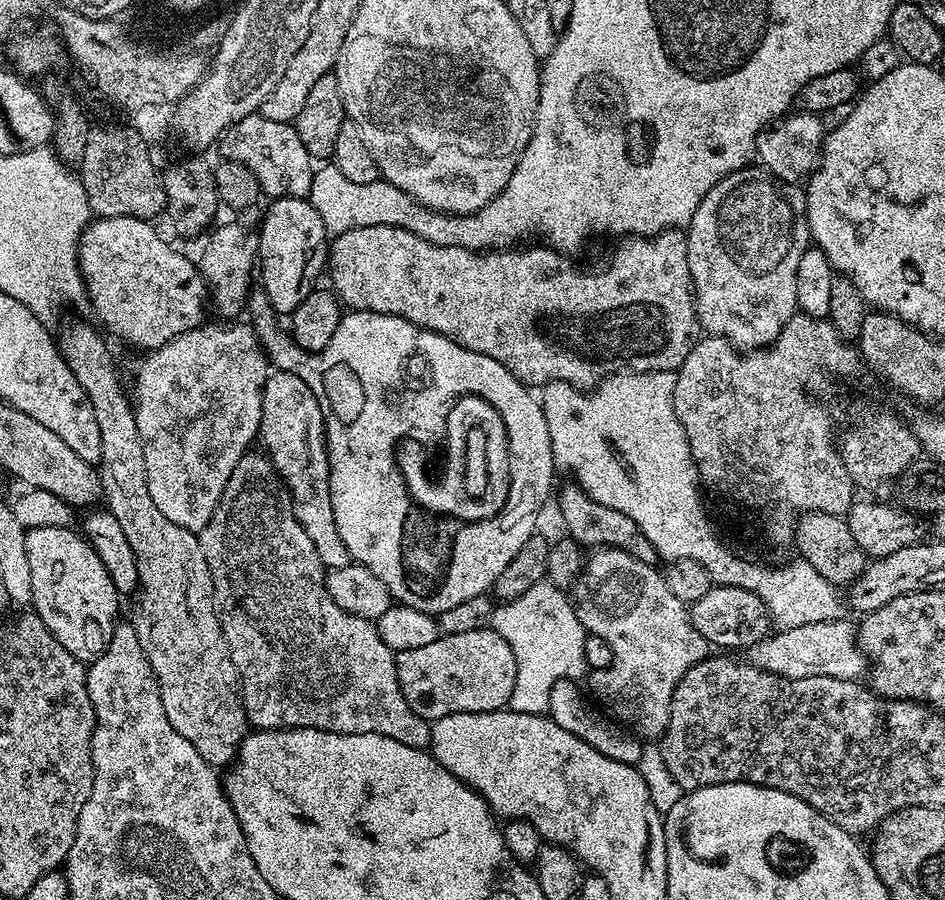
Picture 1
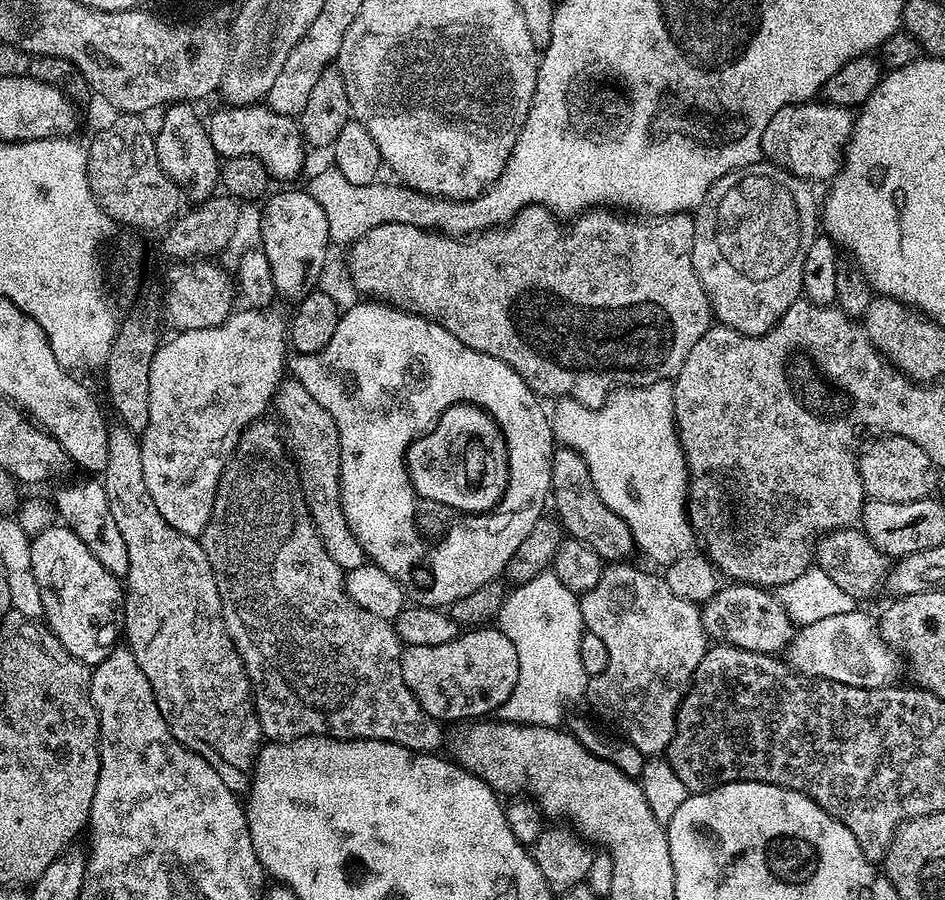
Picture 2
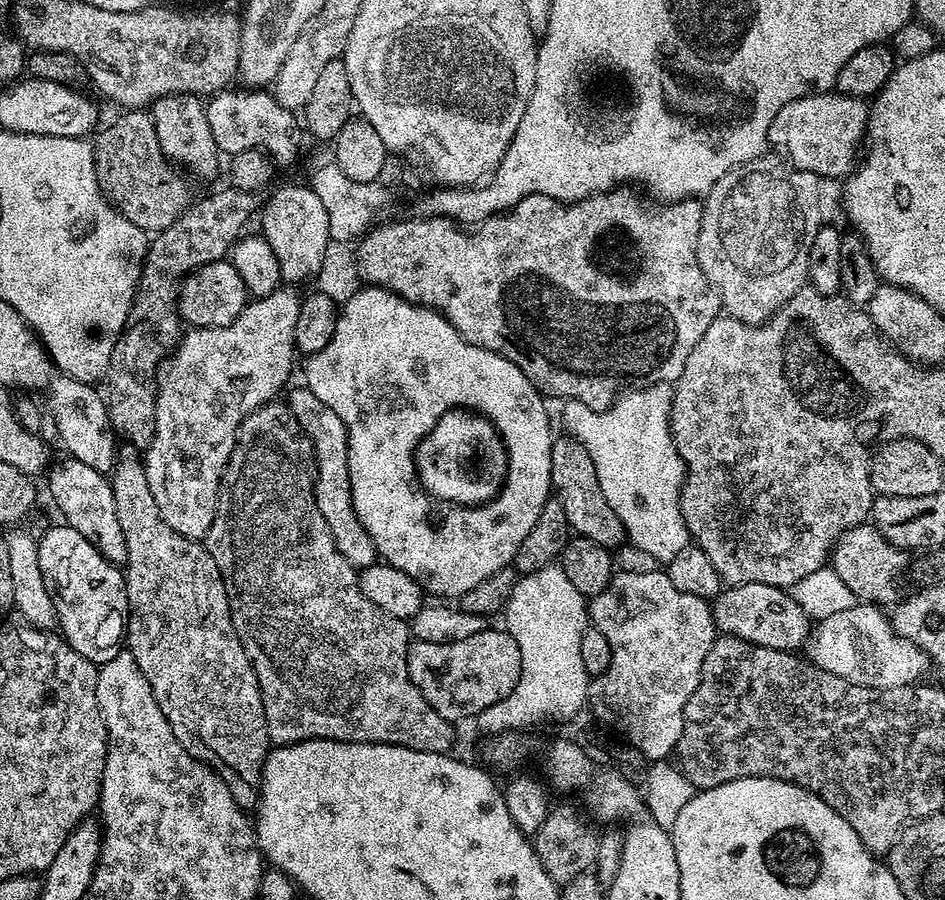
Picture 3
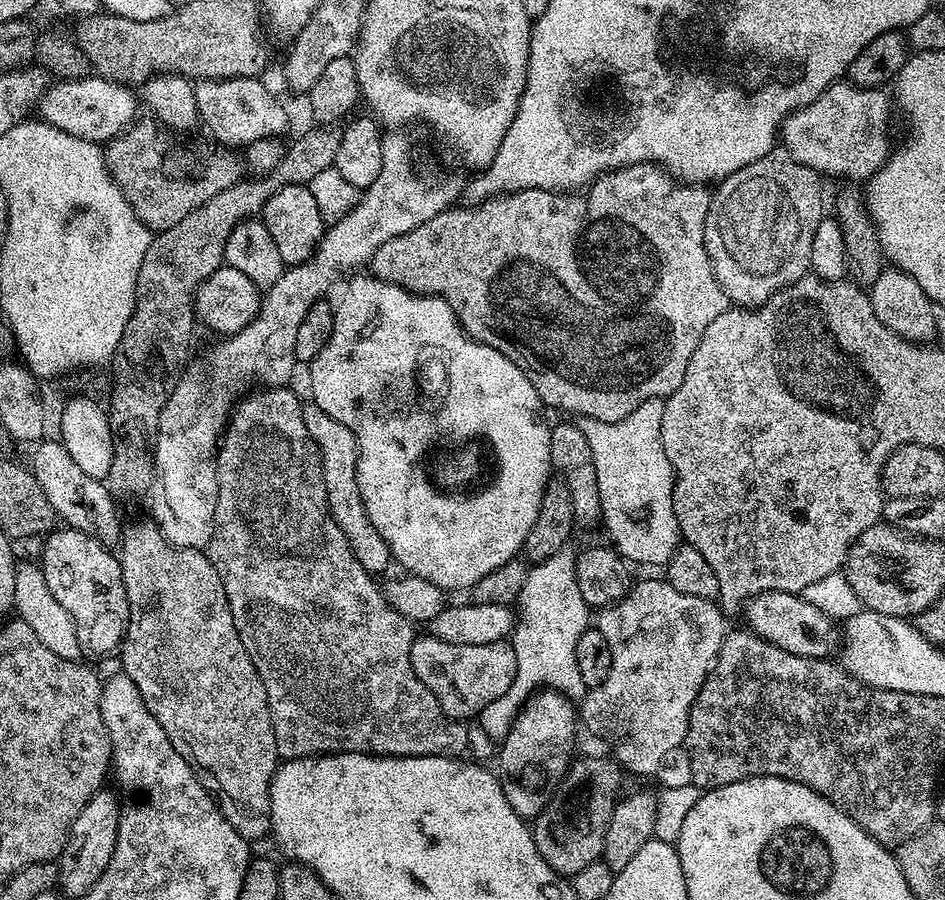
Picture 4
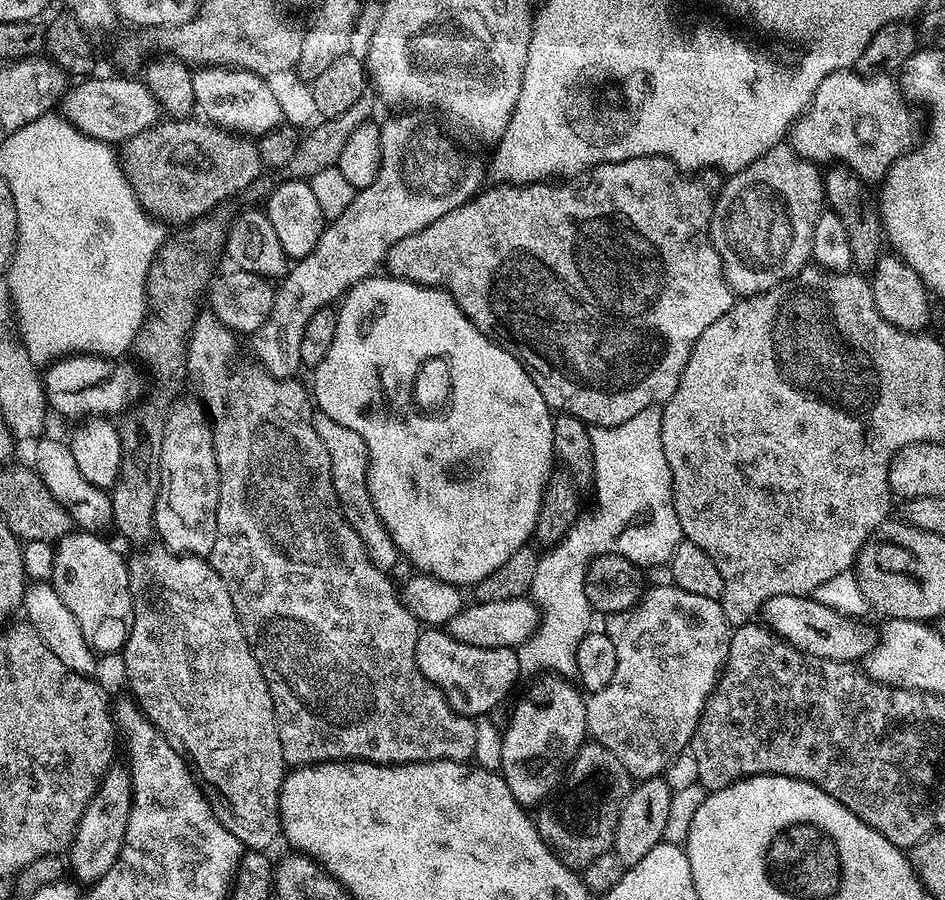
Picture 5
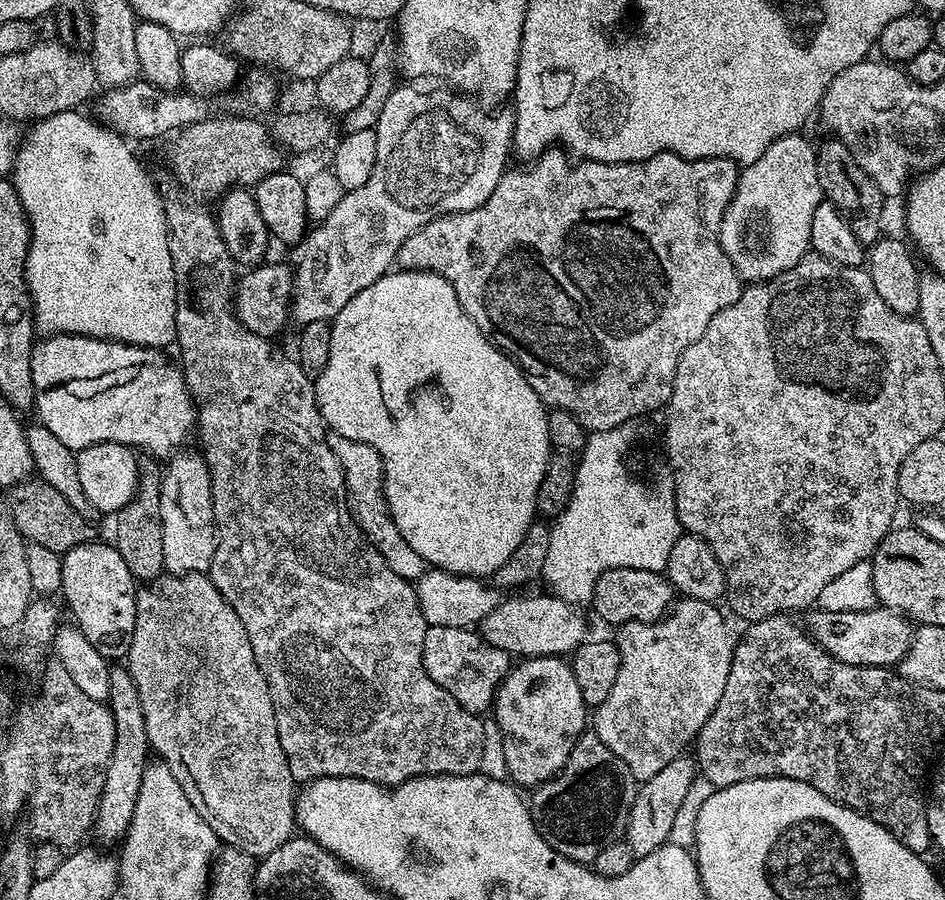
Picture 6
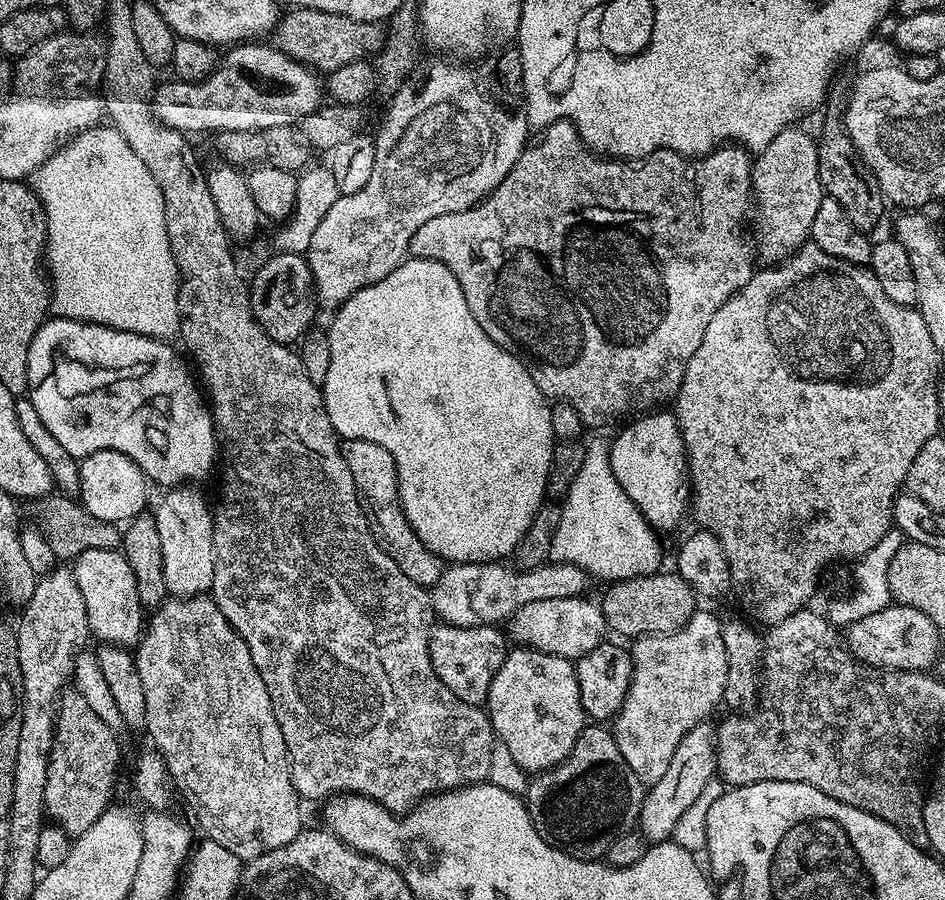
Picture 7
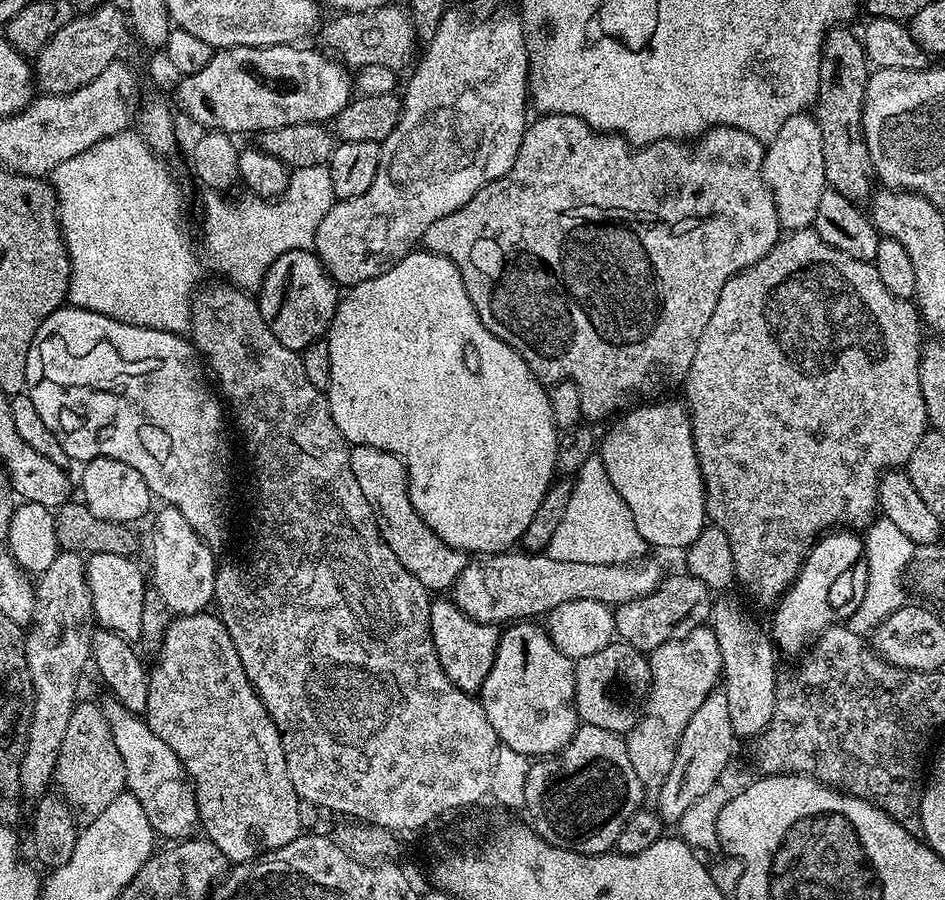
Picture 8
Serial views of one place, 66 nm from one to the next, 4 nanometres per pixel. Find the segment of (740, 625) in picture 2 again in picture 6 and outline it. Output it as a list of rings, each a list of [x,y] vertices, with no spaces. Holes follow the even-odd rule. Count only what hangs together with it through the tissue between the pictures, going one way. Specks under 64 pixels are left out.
[[[883,606],[870,608],[867,612],[812,611],[807,613],[807,635],[835,660],[865,666],[892,666],[908,652],[914,628],[899,612]]]

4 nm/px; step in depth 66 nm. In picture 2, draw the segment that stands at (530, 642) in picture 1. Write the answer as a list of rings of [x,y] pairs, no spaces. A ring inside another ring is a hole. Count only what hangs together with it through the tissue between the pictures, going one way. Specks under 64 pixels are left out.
[[[551,570],[538,574],[538,578],[513,587],[505,595],[502,602],[502,610],[498,617],[498,627],[501,632],[506,634],[506,638],[510,638],[510,642],[514,642],[514,650],[518,650],[518,682],[514,686],[514,694],[510,694],[510,698],[506,698],[504,705],[498,709],[499,719],[508,720],[512,724],[533,724],[534,726],[546,726],[547,728],[560,728],[562,724],[562,720],[560,722],[560,715],[564,712],[564,703],[567,702],[568,696],[576,696],[579,692],[581,695],[588,686],[588,675],[586,670],[582,670],[582,657],[578,655],[578,642],[582,642],[582,634],[586,629],[577,593],[566,590],[566,586],[562,586],[562,582],[558,582],[558,578]]]

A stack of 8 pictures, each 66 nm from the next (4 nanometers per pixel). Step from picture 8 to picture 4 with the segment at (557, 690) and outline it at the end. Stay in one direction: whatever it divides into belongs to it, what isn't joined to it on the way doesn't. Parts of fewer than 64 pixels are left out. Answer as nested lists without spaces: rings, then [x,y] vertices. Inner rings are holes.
[[[541,690],[524,703],[520,713],[512,721],[512,729],[499,745],[500,785],[506,794],[506,802],[518,815],[535,818],[552,800],[552,794],[560,787],[574,759],[578,729],[578,708],[561,692]]]

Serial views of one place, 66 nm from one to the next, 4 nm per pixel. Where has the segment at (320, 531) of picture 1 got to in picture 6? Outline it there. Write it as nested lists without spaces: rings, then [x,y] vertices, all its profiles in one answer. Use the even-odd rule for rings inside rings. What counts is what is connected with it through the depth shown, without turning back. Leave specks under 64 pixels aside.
[[[332,434],[327,437],[330,450],[340,463],[340,469],[344,475],[342,481],[343,491],[346,493],[348,510],[356,520],[357,526],[364,532],[364,537],[376,547],[378,554],[402,579],[415,582],[426,571],[424,560],[410,546],[402,534],[398,534],[398,528],[394,526],[392,515],[388,512],[388,506],[384,503],[382,481],[384,479],[384,467],[380,461],[380,455],[368,444],[358,442],[354,438]]]

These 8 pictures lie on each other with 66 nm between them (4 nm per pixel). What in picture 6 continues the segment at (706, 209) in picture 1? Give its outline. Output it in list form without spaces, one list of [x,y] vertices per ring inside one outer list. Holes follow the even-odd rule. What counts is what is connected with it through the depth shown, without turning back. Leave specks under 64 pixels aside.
[[[789,134],[778,138],[768,149],[766,154],[762,154],[762,158],[758,158],[758,162],[743,165],[742,171],[736,178],[736,189],[732,195],[732,201],[726,206],[726,210],[722,214],[722,222],[720,223],[720,245],[726,254],[726,258],[732,263],[732,269],[739,274],[741,281],[744,282],[763,282],[773,280],[778,274],[782,274],[786,270],[790,270],[796,264],[799,264],[803,256],[809,255],[810,252],[810,222],[814,219],[814,210],[818,210],[818,206],[822,203],[822,193],[820,190],[820,179],[818,178],[818,170],[816,169],[816,153],[806,141],[800,137],[800,134]]]

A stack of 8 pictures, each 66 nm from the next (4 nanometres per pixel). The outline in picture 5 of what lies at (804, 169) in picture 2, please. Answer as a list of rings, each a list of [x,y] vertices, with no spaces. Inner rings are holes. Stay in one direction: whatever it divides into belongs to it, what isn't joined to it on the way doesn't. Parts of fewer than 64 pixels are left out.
[[[843,68],[822,78],[822,86],[818,86],[814,98],[790,129],[790,143],[802,158],[813,162],[832,160],[828,162],[848,168],[865,182],[880,182],[891,171],[892,163],[913,147],[912,116],[908,107],[909,101],[891,75],[859,76],[855,70]]]

